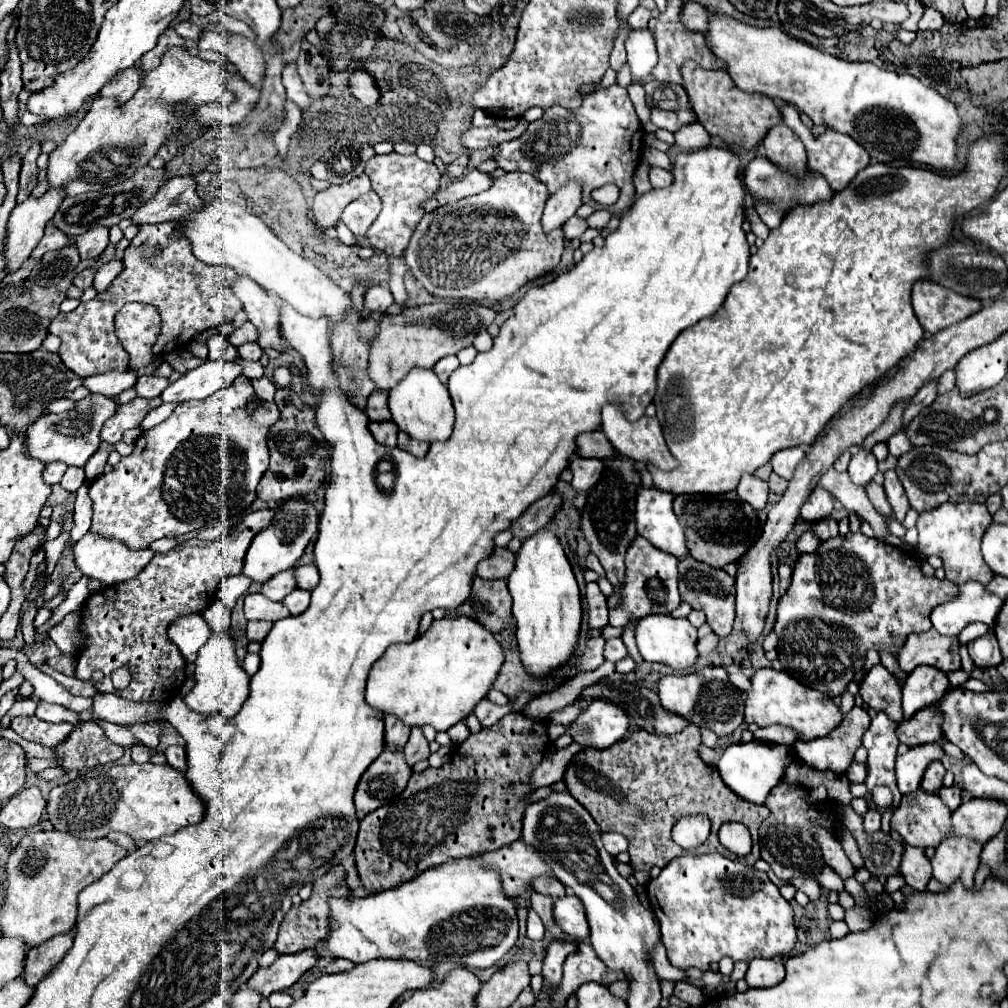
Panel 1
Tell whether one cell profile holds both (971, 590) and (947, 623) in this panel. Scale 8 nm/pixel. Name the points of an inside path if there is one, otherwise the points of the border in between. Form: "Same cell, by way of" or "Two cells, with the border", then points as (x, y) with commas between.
Same cell, by way of (962, 607)

